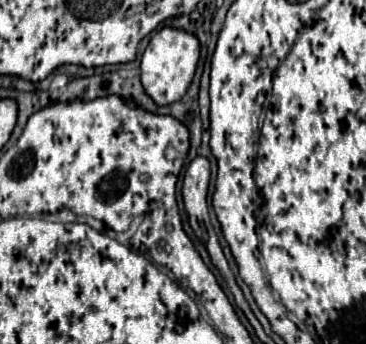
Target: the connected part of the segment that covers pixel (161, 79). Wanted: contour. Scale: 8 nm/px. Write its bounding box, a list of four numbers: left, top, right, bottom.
[141,27,199,105]

